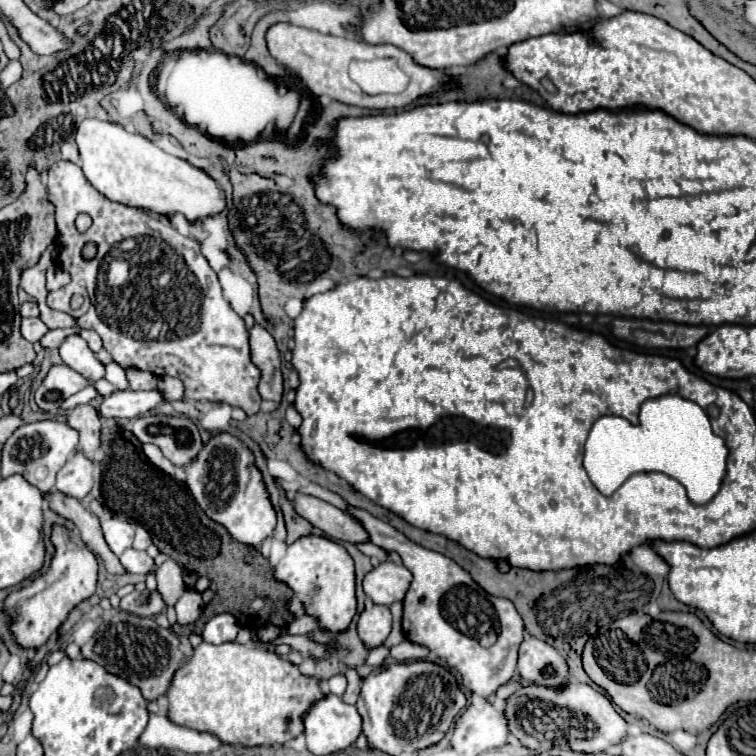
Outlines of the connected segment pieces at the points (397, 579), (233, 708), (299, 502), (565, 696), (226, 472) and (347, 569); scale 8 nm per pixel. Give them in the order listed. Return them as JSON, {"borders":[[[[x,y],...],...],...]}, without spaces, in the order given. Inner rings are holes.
{"borders":[[[[381,562],[363,578],[363,590],[375,604],[391,606],[405,598],[405,592],[411,584],[411,572],[401,564]]],[[[235,642],[225,644],[199,644],[187,664],[183,664],[165,692],[169,700],[167,716],[179,726],[187,726],[197,732],[209,732],[225,744],[241,746],[265,746],[265,744],[285,744],[303,732],[301,718],[309,710],[311,702],[321,698],[317,682],[299,674],[297,666],[287,660],[281,660],[275,652],[243,646]]],[[[297,492],[291,498],[291,502],[299,516],[303,516],[311,526],[323,530],[327,536],[335,540],[345,540],[353,544],[369,540],[369,534],[357,522],[353,522],[353,518],[315,496]]],[[[537,684],[523,686],[505,702],[505,712],[513,736],[519,738],[523,744],[527,744],[531,750],[549,750],[559,746],[559,748],[585,750],[585,752],[603,752],[621,744],[627,736],[627,722],[613,708],[613,702],[587,684],[567,684],[567,688],[561,690],[547,690]]],[[[217,434],[203,446],[197,460],[191,462],[185,472],[187,486],[203,512],[211,520],[223,524],[235,540],[247,544],[253,550],[259,550],[265,538],[273,534],[277,516],[263,486],[261,472],[253,462],[253,454],[235,436]]],[[[303,536],[293,542],[283,560],[273,568],[279,582],[285,582],[291,592],[299,598],[305,614],[315,618],[317,630],[345,632],[357,614],[355,598],[355,566],[349,552],[335,540],[323,536]]]]}

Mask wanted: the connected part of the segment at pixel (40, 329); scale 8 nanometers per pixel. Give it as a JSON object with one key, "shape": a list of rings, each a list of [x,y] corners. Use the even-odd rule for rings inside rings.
{"shape":[[[23,318],[21,322],[21,334],[29,342],[39,342],[47,334],[47,326],[39,318]]]}

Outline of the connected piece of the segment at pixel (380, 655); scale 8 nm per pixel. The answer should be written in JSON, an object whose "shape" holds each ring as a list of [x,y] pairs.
{"shape":[[[384,645],[379,646],[377,648],[368,648],[366,664],[373,667],[379,667],[383,664],[388,654],[389,649]]]}

